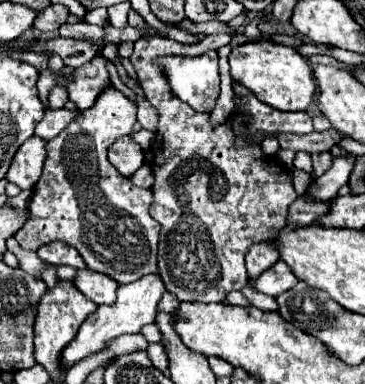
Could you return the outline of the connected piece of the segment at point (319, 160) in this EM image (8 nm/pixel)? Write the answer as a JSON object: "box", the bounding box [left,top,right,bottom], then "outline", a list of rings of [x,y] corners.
{"box":[311,152,331,178],"outline":[[[319,152],[319,154],[311,154],[311,158],[313,158],[313,176],[319,178],[331,166],[331,154]]]}

